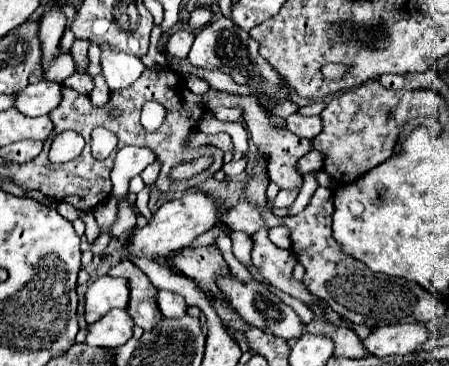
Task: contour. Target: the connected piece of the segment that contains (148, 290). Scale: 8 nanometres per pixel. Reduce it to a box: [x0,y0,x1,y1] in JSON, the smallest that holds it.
[108,261,160,331]

